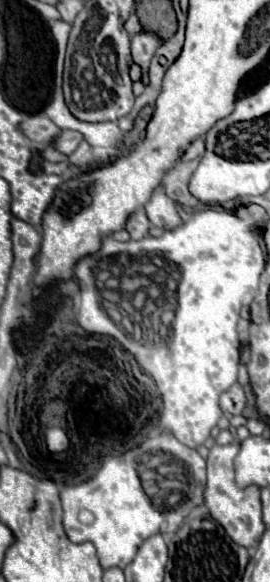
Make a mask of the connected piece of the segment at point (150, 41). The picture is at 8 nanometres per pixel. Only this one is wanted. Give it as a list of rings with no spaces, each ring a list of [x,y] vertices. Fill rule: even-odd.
[[[141,32],[135,38],[131,38],[131,54],[133,54],[133,62],[141,66],[143,70],[143,82],[147,84],[147,68],[149,68],[149,60],[153,58],[157,46],[161,44],[161,40],[151,34],[151,32]]]

